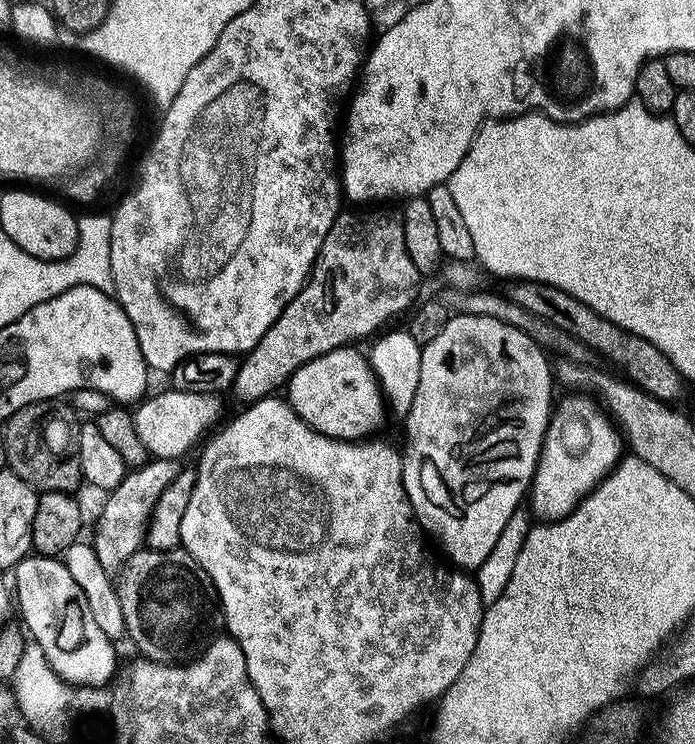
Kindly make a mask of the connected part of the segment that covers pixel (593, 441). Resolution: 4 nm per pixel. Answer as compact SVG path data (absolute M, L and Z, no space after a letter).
M568 394L552 409L540 462L532 476L530 501L532 512L540 522L561 520L575 510L577 504L620 463L626 444L611 416L591 395Z

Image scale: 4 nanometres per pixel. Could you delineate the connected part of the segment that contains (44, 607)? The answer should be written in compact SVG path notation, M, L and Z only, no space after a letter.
M29 554L14 569L14 604L20 607L23 627L31 643L42 648L53 670L72 686L104 686L116 672L113 641L94 622L86 594L74 582L63 559Z

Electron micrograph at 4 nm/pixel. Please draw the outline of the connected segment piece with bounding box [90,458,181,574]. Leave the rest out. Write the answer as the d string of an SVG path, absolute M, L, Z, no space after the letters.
M149 459L149 464L144 464L141 468L129 471L122 478L118 487L107 493L104 505L100 508L100 517L96 520L96 529L92 532L90 543L94 551L98 554L98 562L109 574L119 573L130 557L135 552L145 547L148 534L148 519L154 510L154 502L158 502L158 497L166 486L178 475L181 465L174 460Z

